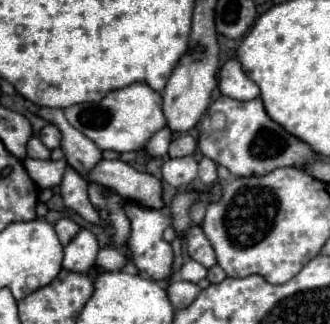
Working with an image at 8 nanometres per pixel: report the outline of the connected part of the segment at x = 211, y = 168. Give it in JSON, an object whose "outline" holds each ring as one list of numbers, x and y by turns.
{"outline":[[202,157,200,161,200,171,198,171,198,177,204,185,210,185,216,181,216,163,208,157]]}

